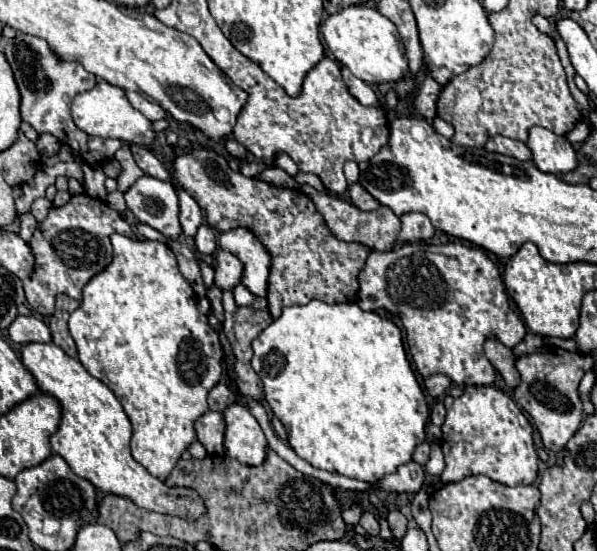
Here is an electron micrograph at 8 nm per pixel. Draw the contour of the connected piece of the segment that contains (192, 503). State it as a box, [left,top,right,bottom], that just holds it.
[22,343,206,521]

